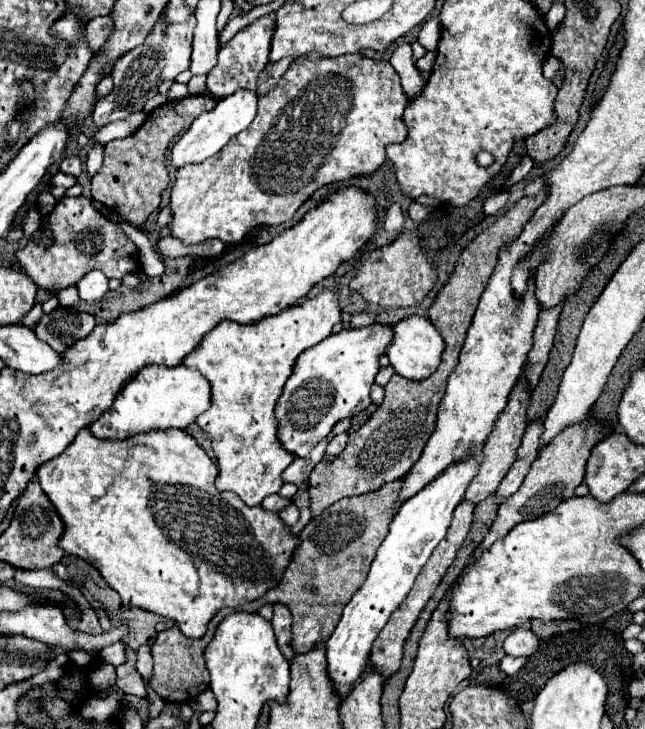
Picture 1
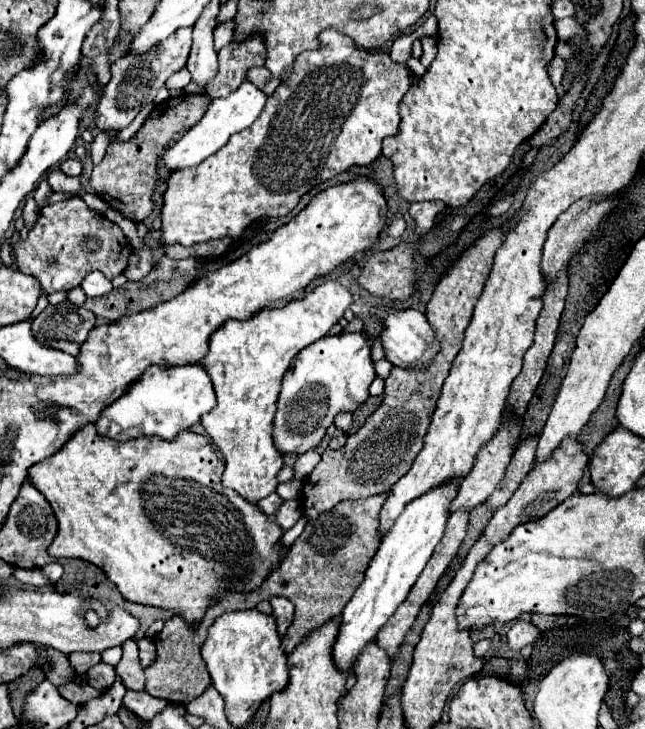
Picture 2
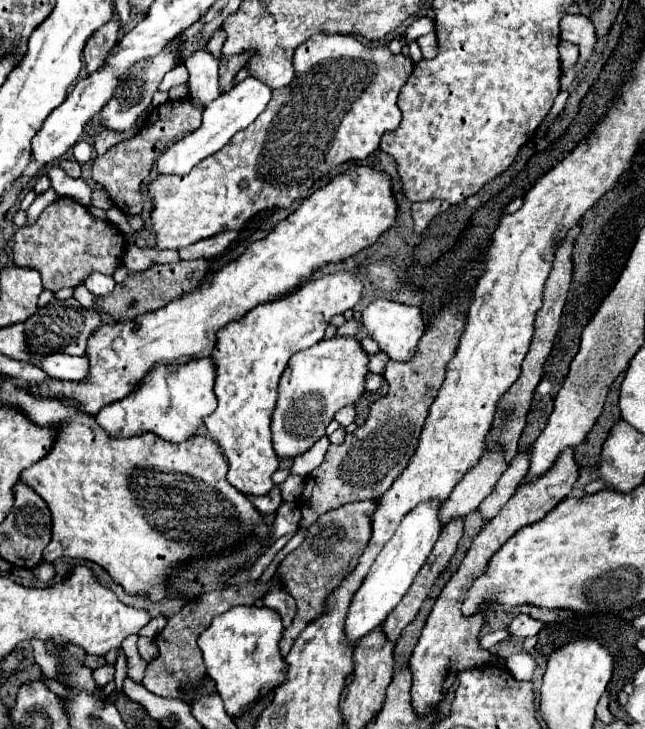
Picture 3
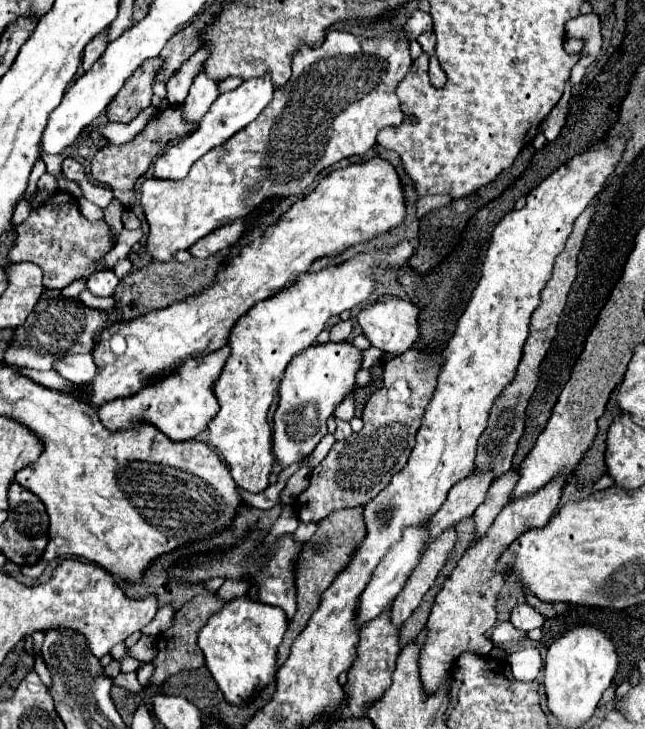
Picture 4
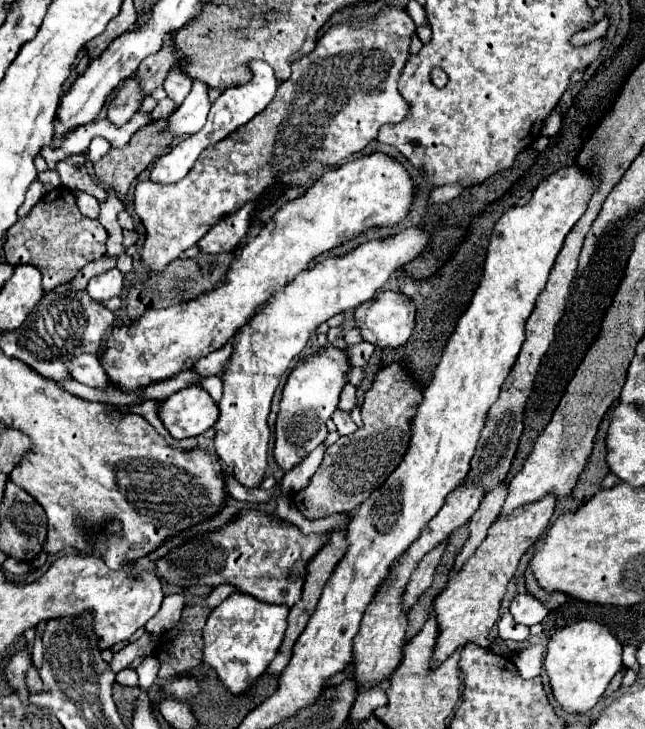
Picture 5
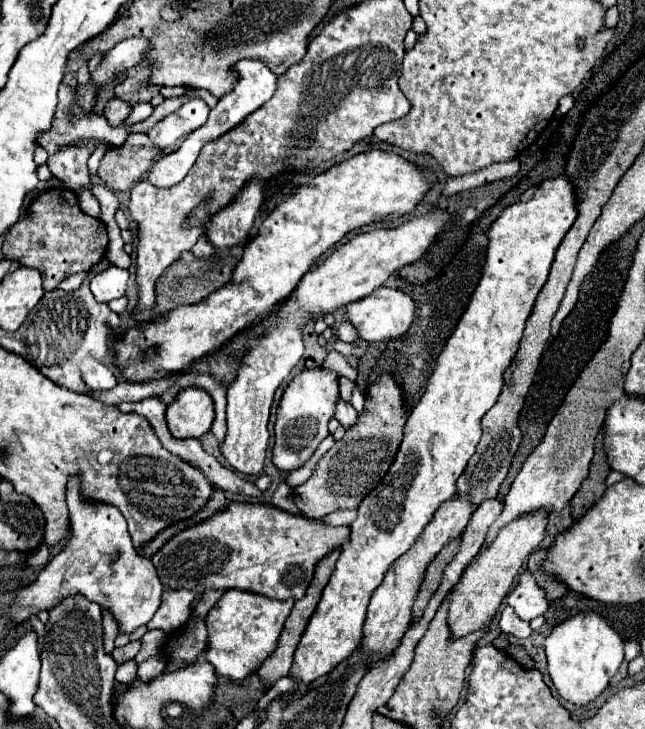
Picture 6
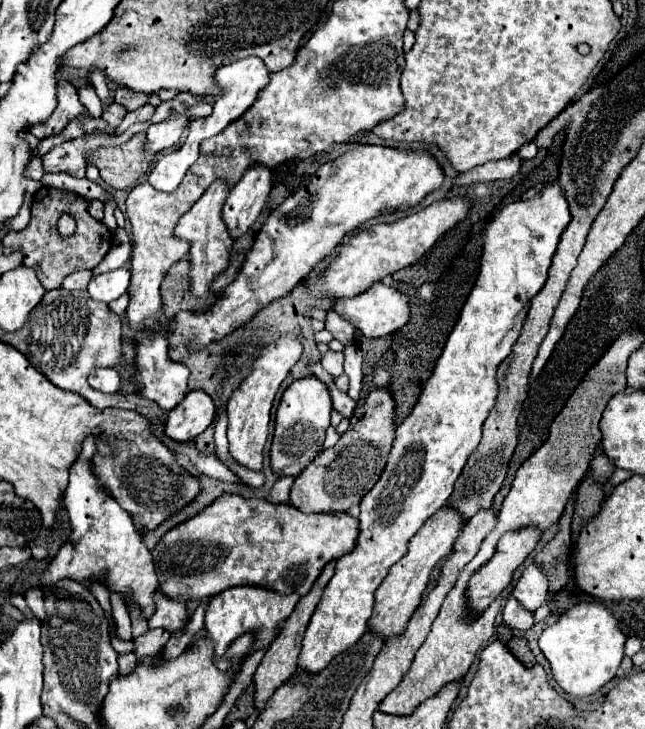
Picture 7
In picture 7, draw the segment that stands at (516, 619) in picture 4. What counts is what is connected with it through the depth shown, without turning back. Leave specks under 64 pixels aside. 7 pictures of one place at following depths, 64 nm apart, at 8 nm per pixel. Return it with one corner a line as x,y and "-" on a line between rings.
526,566
512,590
512,598
516,598
516,602
528,610
528,612
536,612
548,596
548,580
542,572
542,568
534,566

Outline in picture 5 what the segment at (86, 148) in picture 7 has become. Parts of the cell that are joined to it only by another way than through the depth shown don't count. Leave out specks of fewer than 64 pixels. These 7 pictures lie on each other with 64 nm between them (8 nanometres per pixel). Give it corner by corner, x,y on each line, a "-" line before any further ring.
74,154
74,156
68,156
66,160
58,162
56,172
58,172
60,180
62,180
62,186
66,186
66,188
70,188
70,190
86,192
86,194
94,196
98,202
104,202
104,200
108,198
106,188
100,188
100,186
88,176
86,158
84,158
82,154

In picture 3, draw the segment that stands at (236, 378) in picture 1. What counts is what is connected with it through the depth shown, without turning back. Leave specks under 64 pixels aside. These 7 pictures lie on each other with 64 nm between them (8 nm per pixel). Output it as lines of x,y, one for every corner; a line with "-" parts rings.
338,272
338,274
328,274
320,280
306,282
292,294
256,306
252,312
248,312
244,318
234,320
226,324
218,334
216,334
216,348
212,352
212,360
216,366
216,384
214,392
218,396
218,408
204,418
204,424
212,436
212,440
218,442
220,450
224,452
228,460
228,474
226,480
242,494
246,496
266,496
272,488
272,474
278,470
280,458
276,456
270,440
270,418
276,408
276,398
278,398
278,380
280,374
284,372
290,356
294,352
306,350
318,340
324,338
324,330
328,328
332,316
342,314
348,308
354,308
360,302
362,296
362,282
352,274
352,272

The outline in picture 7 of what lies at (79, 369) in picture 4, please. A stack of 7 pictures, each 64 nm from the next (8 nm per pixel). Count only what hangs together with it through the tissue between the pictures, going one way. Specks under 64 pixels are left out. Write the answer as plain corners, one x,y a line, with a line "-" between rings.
96,368
90,376
88,376
88,384
94,390
100,390
104,394
114,394
120,388
120,376
114,368

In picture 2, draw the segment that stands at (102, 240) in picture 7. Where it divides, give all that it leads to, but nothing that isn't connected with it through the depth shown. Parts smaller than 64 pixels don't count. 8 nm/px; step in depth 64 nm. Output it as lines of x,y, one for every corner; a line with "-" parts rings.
78,196
42,208
28,238
14,246
18,268
34,276
44,292
76,288
92,270
100,270
106,278
114,278
126,270
132,252
134,248
124,232
106,216
90,210

